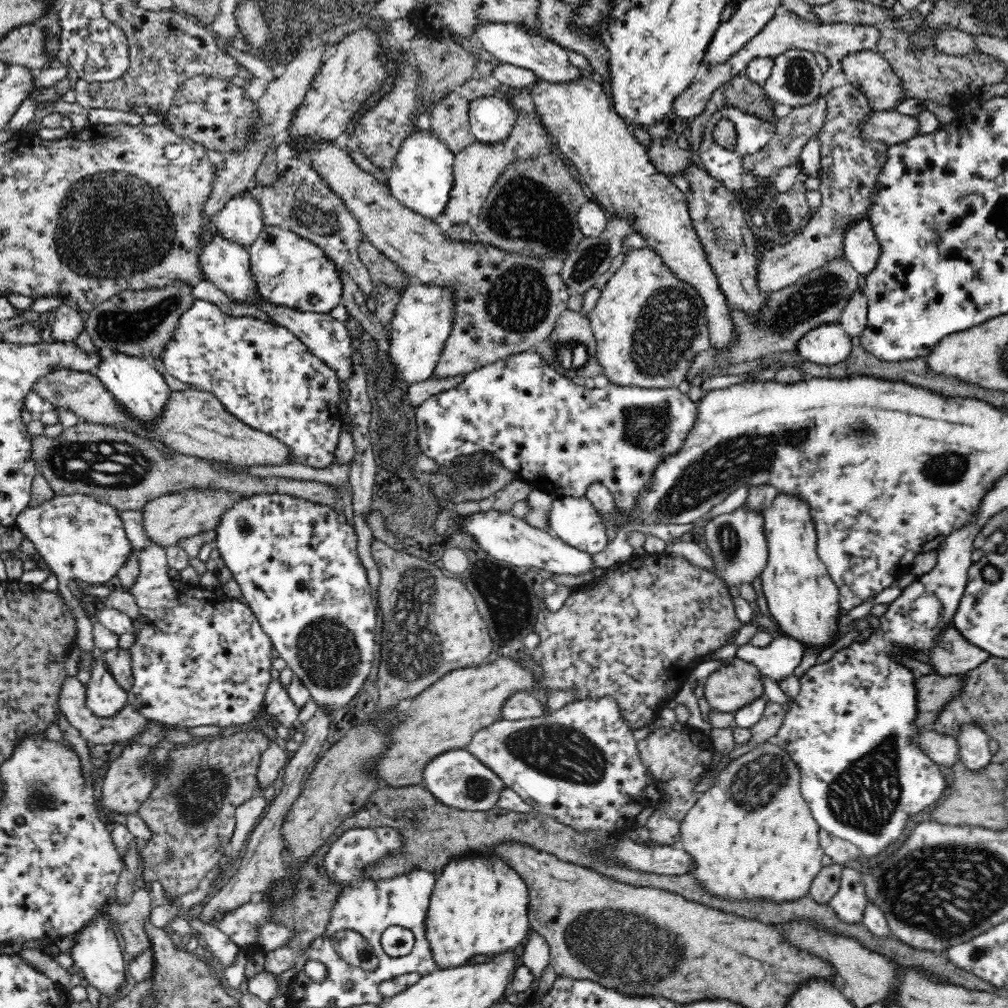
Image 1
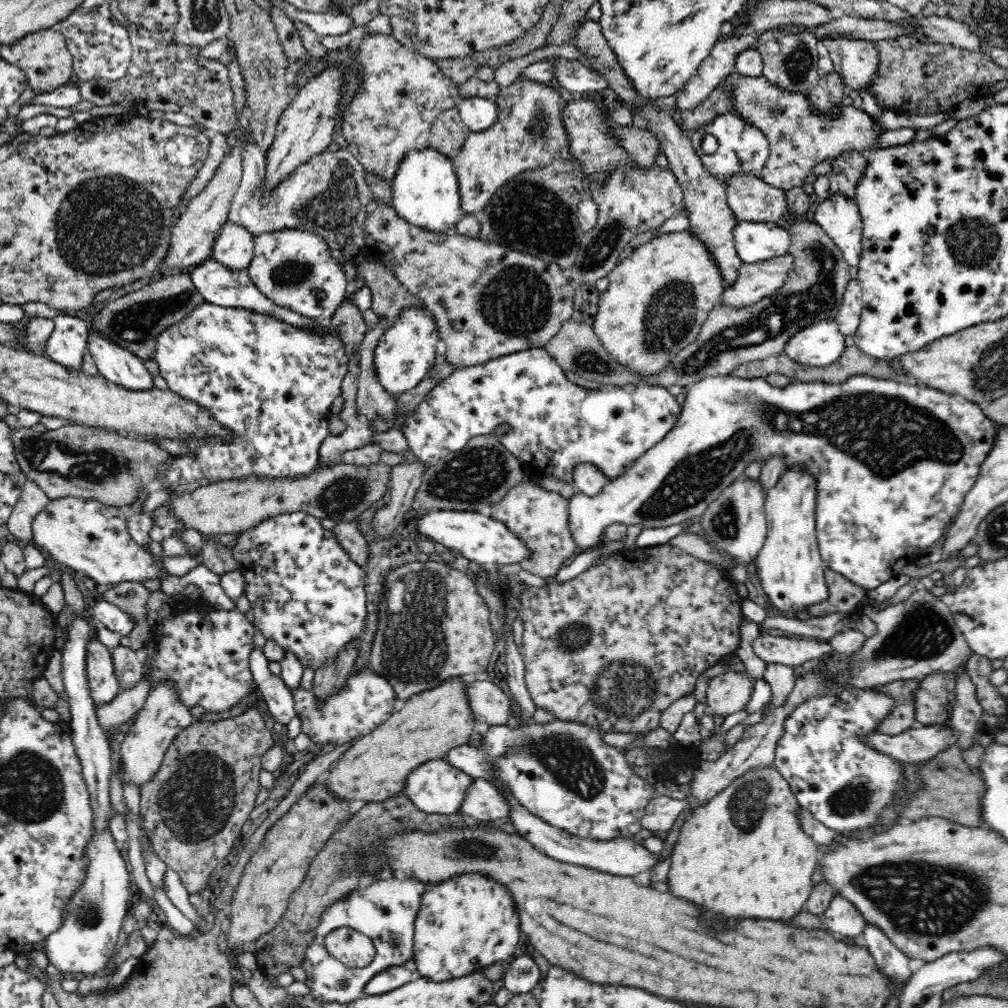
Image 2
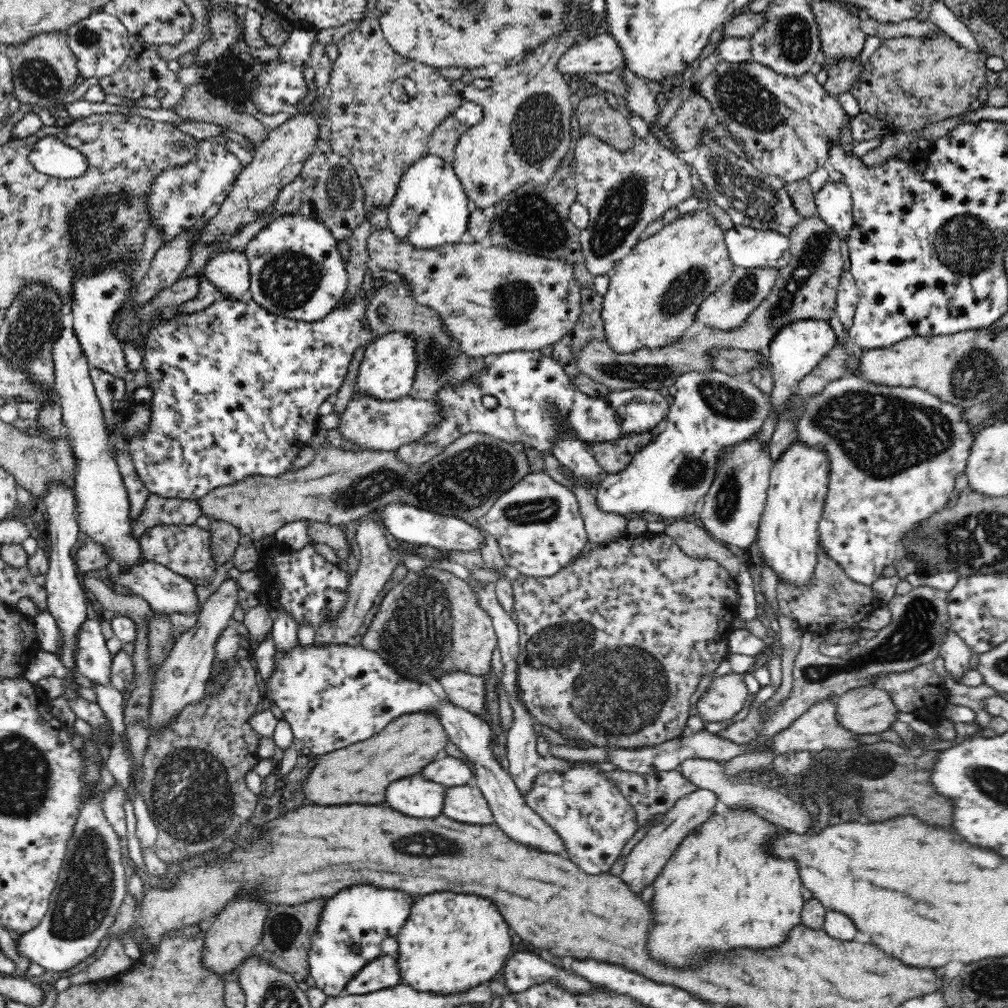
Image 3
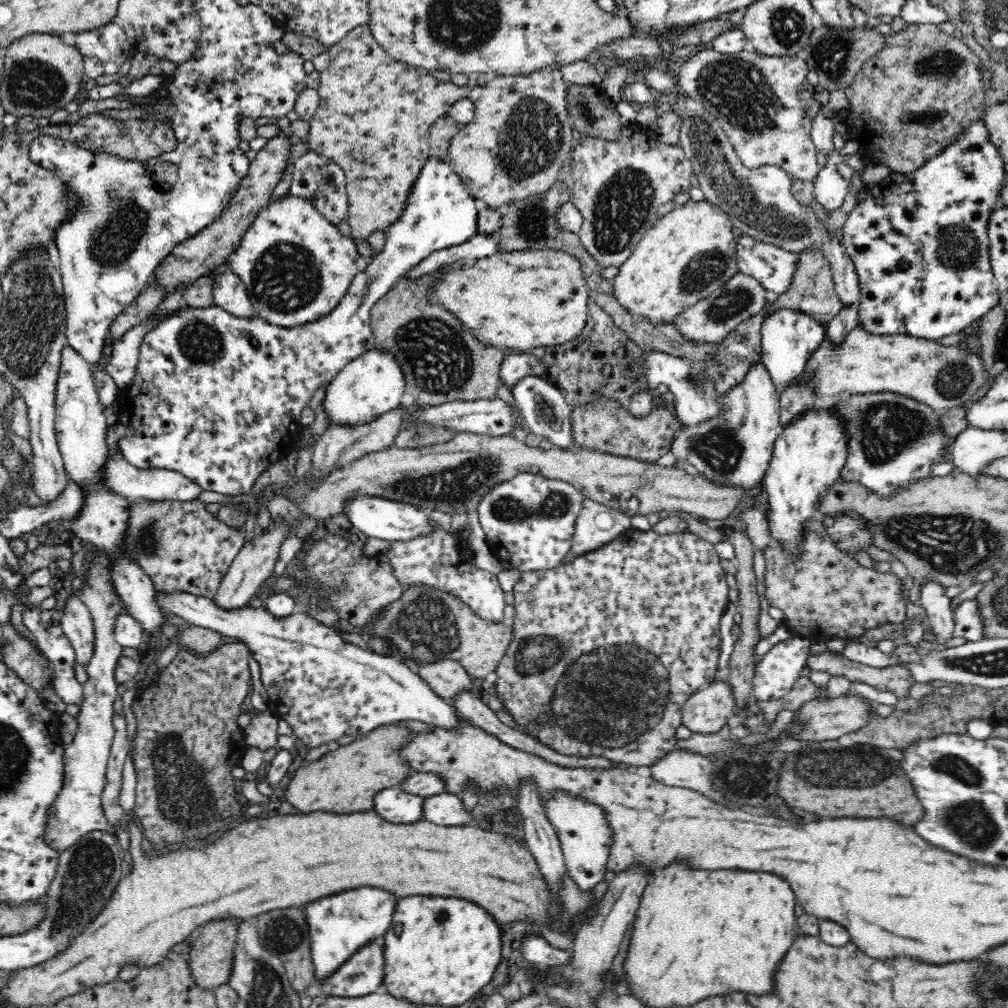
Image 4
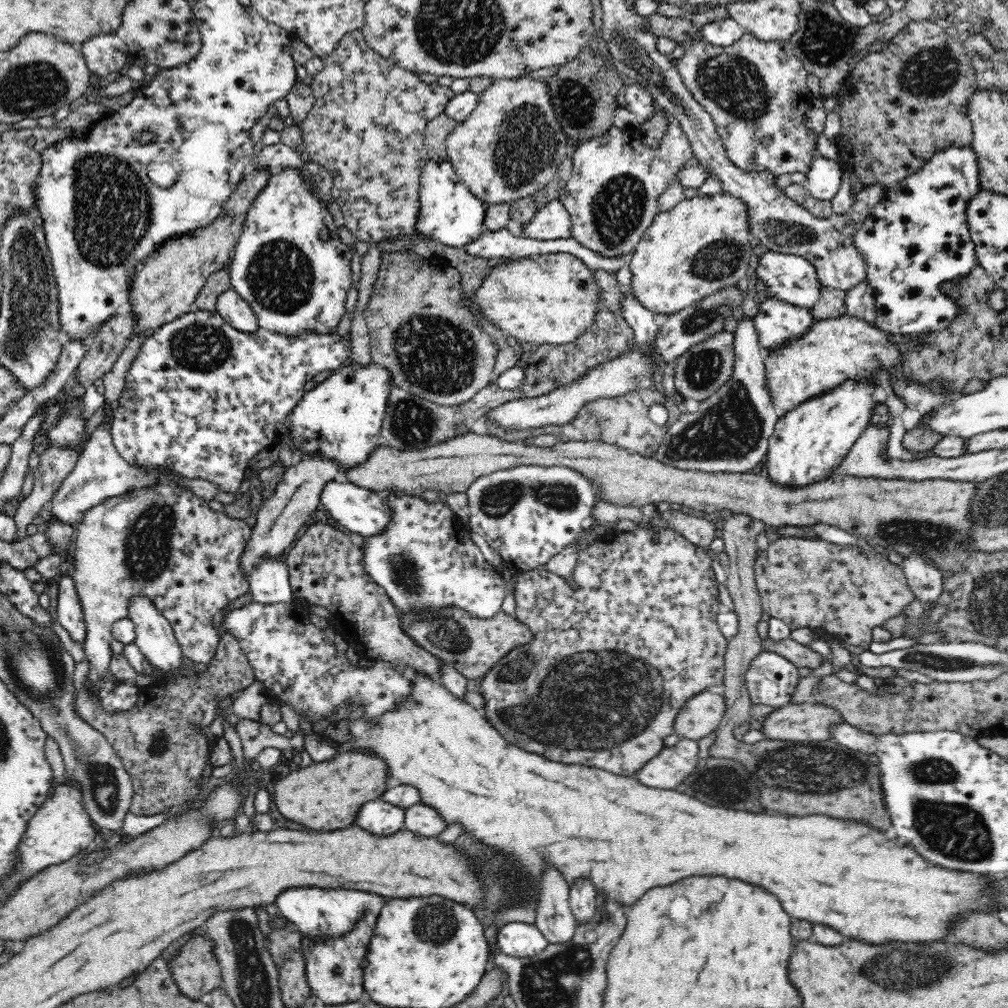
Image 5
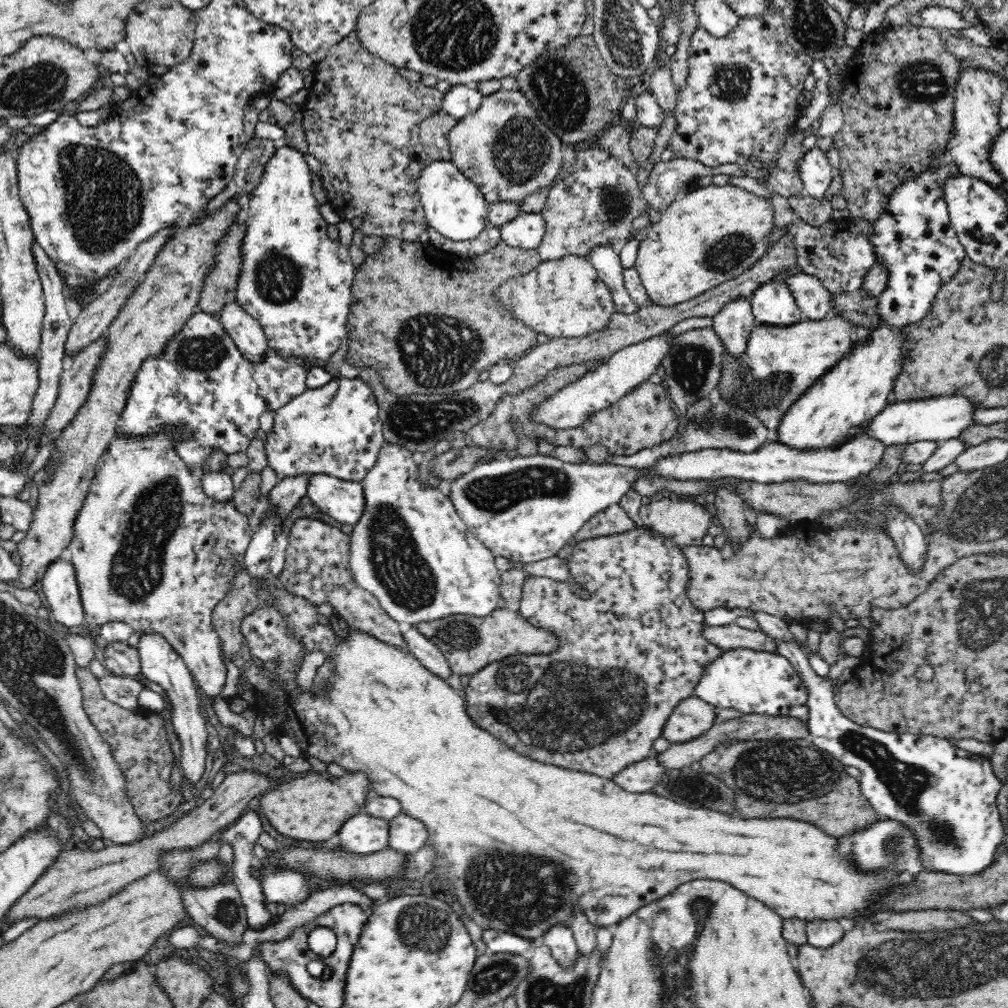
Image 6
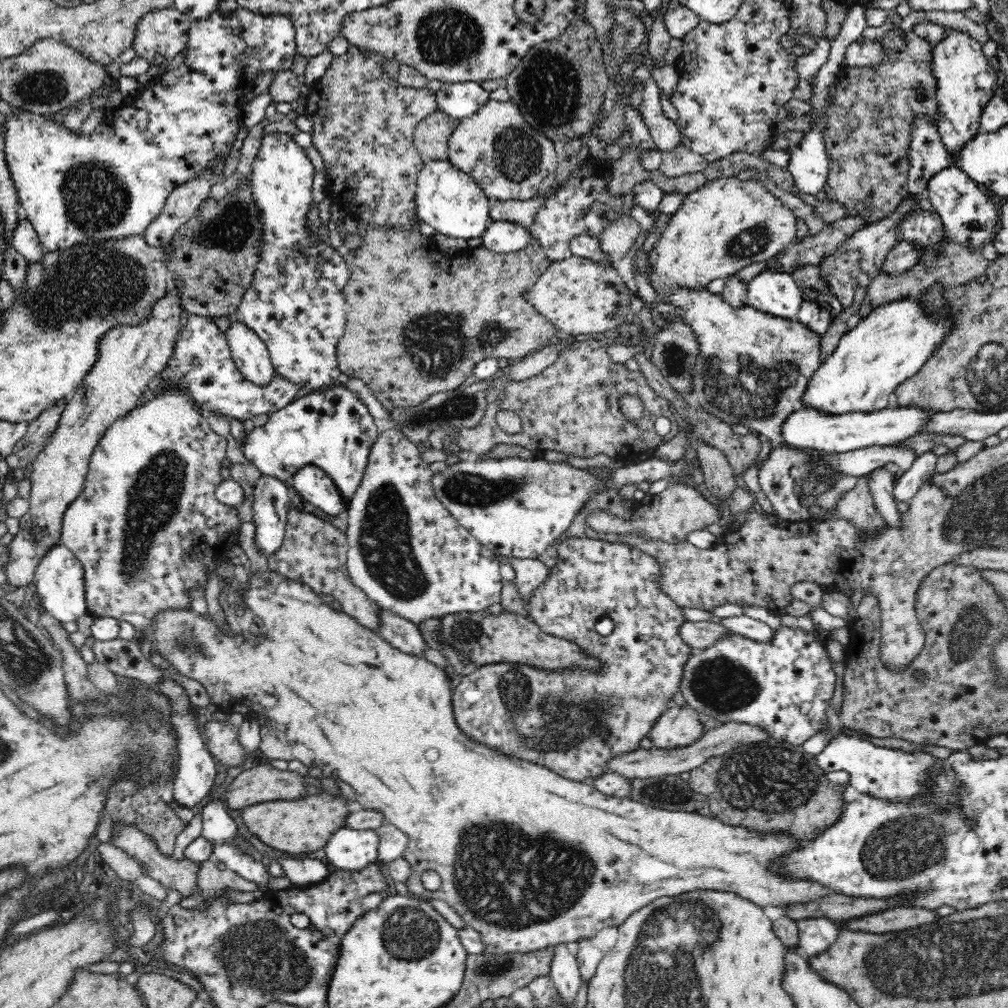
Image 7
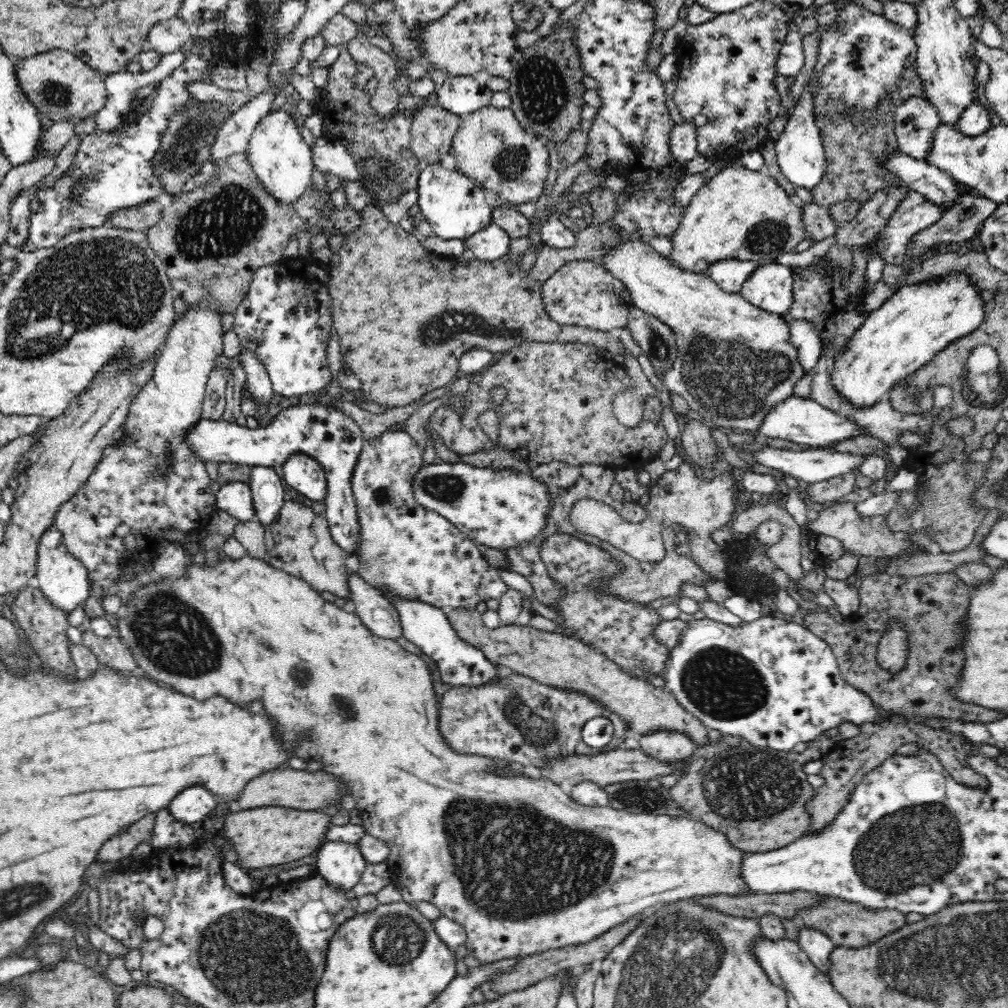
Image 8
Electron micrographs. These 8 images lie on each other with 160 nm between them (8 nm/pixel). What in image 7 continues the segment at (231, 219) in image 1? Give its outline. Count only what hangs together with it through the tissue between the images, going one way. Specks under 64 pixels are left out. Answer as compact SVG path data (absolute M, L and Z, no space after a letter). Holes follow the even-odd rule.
M232 319L225 332L233 361L249 382L266 386L274 379L275 370L263 340L247 324Z

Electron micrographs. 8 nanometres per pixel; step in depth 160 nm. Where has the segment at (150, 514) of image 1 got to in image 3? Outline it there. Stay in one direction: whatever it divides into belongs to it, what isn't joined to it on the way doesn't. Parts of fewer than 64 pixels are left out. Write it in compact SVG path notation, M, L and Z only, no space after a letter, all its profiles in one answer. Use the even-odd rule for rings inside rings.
M320 428L310 437L309 446L314 449L315 455L308 466L275 477L254 474L240 482L214 488L198 499L202 514L209 516L212 521L222 520L236 525L243 539L253 540L275 534L276 530L282 528L284 524L295 520L341 525L369 512L373 514L378 507L400 503L400 500L404 504L428 512L455 516L468 521L483 517L504 491L512 488L513 484L530 473L528 456L524 451L516 450L512 443L479 432L468 431L454 442L447 444L438 455L429 458L428 462L421 464L417 469L410 469L404 461L398 460L396 453L391 451L337 449L326 440L326 432Z

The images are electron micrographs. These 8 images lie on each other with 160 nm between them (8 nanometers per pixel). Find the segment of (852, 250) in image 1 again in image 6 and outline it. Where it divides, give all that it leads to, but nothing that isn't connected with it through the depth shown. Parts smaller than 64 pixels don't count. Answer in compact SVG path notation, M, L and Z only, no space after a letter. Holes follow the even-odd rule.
M814 147L804 152L803 158L799 161L799 167L804 194L823 198L824 192L828 190L834 177L827 153Z

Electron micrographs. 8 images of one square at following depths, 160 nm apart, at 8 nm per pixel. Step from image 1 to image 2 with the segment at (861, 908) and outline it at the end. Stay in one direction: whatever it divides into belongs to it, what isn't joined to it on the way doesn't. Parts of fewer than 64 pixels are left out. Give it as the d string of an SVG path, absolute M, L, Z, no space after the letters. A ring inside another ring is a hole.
M839 894L833 896L824 916L829 932L841 937L859 938L866 926L858 909Z

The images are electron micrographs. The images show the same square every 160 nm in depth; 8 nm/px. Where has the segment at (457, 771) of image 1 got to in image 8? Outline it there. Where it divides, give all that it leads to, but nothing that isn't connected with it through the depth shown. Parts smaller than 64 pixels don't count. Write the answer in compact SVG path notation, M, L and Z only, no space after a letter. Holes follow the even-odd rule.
M324 842L312 866L332 890L352 890L368 864L361 852L358 843Z

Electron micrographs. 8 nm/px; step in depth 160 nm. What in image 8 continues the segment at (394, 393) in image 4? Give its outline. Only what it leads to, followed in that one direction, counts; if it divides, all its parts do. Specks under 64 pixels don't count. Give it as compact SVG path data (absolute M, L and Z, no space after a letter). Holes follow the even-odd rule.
M292 404L280 411L265 427L250 429L247 426L230 423L224 419L210 420L202 417L184 435L185 443L193 454L204 462L232 462L253 466L283 466L284 461L294 453L304 453L316 459L327 476L325 496L327 519L330 534L336 544L349 556L356 556L360 546L360 523L357 506L351 489L351 476L354 472L360 451L365 441L362 430L353 419L343 413L340 407L319 404Z

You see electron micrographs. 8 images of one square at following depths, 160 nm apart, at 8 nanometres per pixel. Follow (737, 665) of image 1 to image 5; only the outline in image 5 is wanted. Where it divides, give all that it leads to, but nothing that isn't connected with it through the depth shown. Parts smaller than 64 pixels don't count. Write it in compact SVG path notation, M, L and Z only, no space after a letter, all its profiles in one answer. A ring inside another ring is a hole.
M699 692L676 715L673 732L682 739L698 741L720 726L725 710L725 698L720 694Z

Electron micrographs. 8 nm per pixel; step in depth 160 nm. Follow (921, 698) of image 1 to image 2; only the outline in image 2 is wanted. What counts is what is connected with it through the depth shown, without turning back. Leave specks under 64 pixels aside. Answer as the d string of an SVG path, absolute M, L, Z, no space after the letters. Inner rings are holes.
M912 678L877 686L877 692L894 699L894 711L879 722L878 733L897 735L918 724L914 709L914 695L918 683L918 678Z

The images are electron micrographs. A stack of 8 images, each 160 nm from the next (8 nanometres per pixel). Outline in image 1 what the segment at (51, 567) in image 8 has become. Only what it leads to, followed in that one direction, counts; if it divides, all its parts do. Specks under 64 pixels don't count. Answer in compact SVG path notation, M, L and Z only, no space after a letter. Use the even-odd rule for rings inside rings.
M103 658L92 660L89 669L90 680L86 687L86 704L88 709L98 717L110 718L120 714L128 704L127 690L124 690Z

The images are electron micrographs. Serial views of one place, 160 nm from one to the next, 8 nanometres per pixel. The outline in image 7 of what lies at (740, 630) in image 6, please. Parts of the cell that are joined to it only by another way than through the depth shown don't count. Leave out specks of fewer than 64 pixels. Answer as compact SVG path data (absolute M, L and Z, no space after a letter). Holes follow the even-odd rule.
M686 621L681 624L679 634L686 645L691 646L693 650L702 650L722 640L724 636L732 636L731 630L728 630L721 623L712 623L711 621L690 622Z

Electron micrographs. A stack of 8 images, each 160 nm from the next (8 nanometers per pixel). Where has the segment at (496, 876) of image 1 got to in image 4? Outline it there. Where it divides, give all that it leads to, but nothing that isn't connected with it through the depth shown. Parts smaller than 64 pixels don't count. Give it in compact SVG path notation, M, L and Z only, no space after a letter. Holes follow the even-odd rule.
M407 896L397 900L391 927L383 936L385 958L381 990L396 998L420 1005L460 1006L492 980L500 964L501 925L484 908L456 898L442 896Z

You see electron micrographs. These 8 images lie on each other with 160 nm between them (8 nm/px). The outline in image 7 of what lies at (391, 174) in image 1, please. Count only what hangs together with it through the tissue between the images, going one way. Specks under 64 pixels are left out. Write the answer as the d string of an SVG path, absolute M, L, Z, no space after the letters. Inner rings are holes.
M427 160L417 179L415 203L417 218L430 225L438 235L450 239L464 239L466 242L483 236L491 216L488 197L476 182L453 166L450 160ZM189 315L184 331L181 333L181 339L175 343L175 346L175 355L168 360L161 374L151 381L151 385L140 398L140 405L154 398L164 389L176 387L176 389L186 389L192 395L202 414L214 411L226 417L228 422L230 418L244 422L258 414L270 415L288 406L294 401L295 394L301 388L276 374L266 386L256 386L249 382L233 361L226 335L208 316Z

